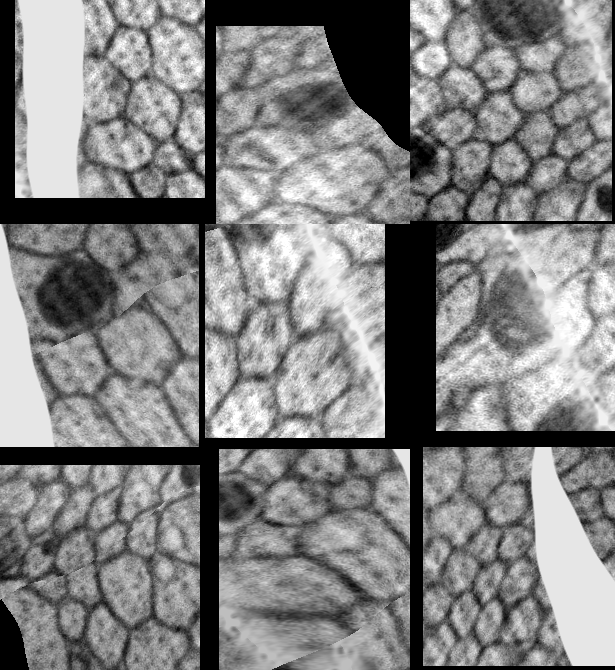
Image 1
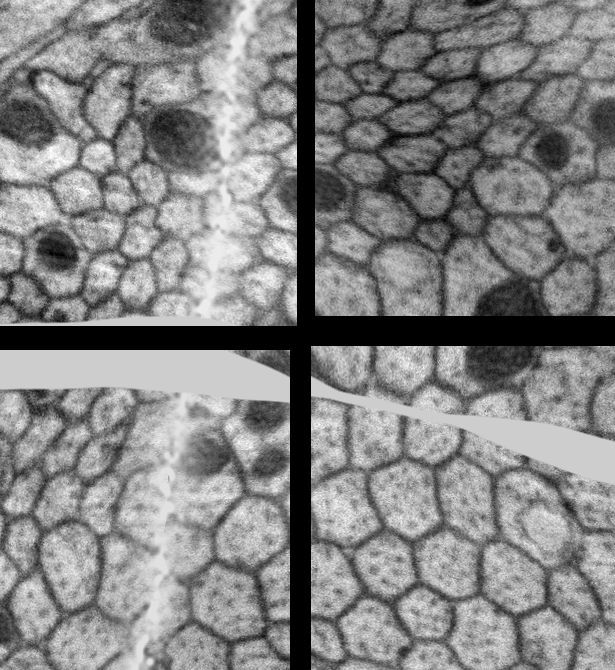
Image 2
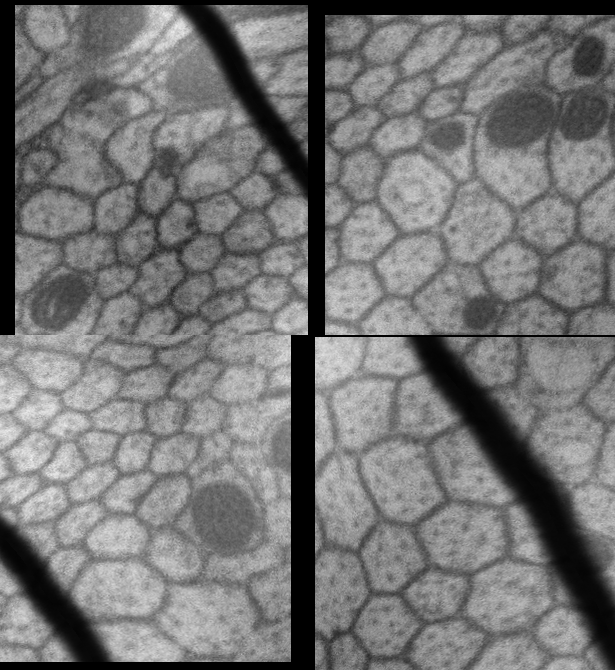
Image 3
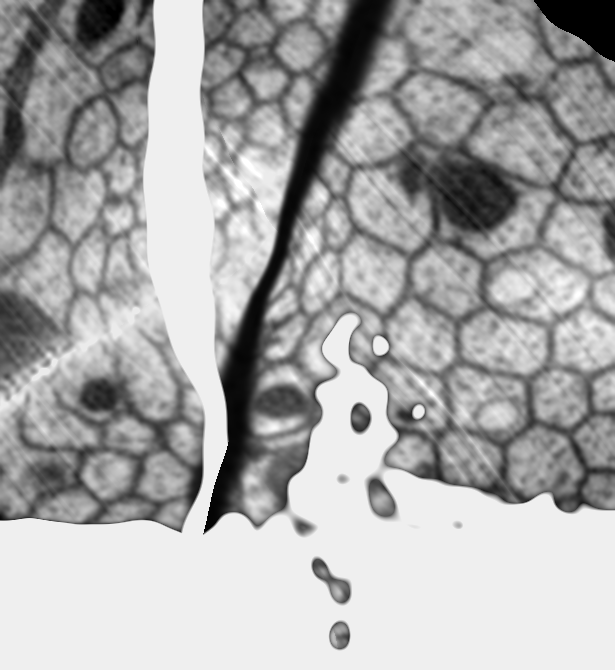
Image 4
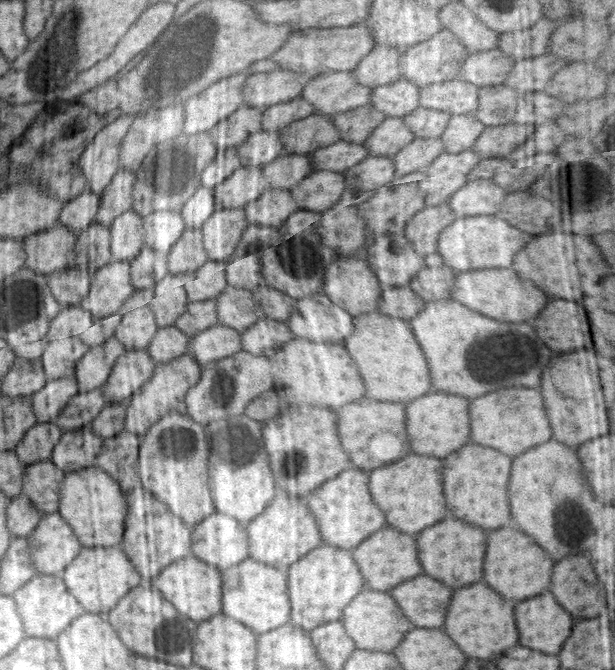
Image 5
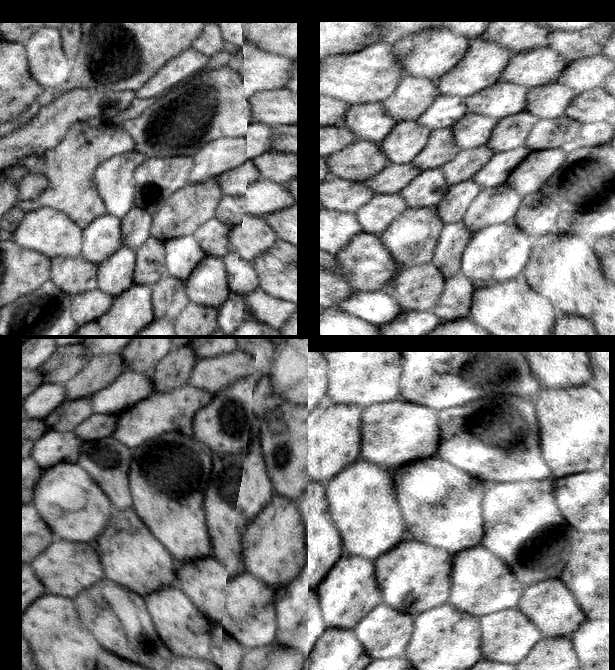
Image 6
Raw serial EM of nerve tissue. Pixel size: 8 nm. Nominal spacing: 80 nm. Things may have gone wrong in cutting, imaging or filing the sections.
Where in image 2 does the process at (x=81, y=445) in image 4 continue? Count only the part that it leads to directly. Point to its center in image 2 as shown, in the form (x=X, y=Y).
(x=108, y=103)

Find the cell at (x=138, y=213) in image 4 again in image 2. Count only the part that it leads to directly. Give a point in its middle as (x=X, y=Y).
(x=370, y=77)

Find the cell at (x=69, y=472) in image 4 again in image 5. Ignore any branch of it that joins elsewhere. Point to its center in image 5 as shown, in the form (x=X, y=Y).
(x=52, y=149)

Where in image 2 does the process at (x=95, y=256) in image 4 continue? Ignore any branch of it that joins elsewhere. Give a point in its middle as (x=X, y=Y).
(x=281, y=36)

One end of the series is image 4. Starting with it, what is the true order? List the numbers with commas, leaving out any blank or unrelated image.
4, 6, 3, 5, 1, 2

